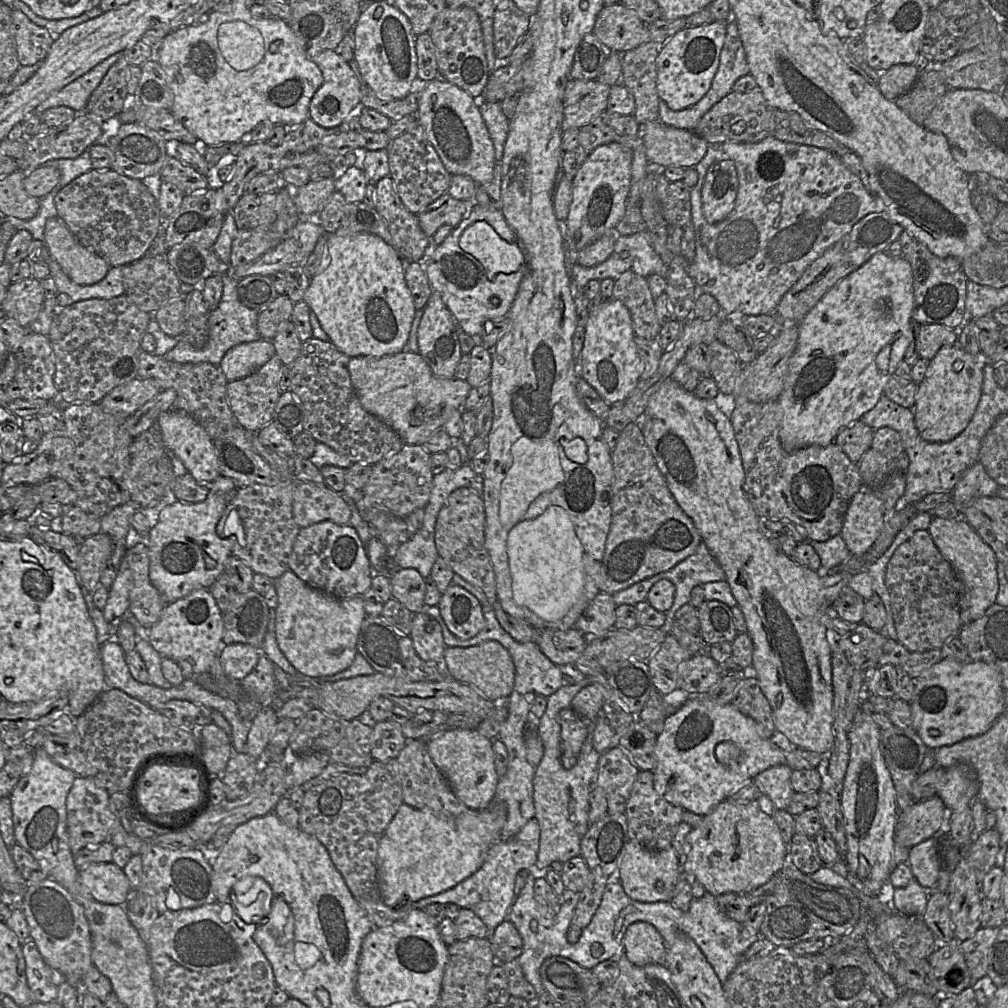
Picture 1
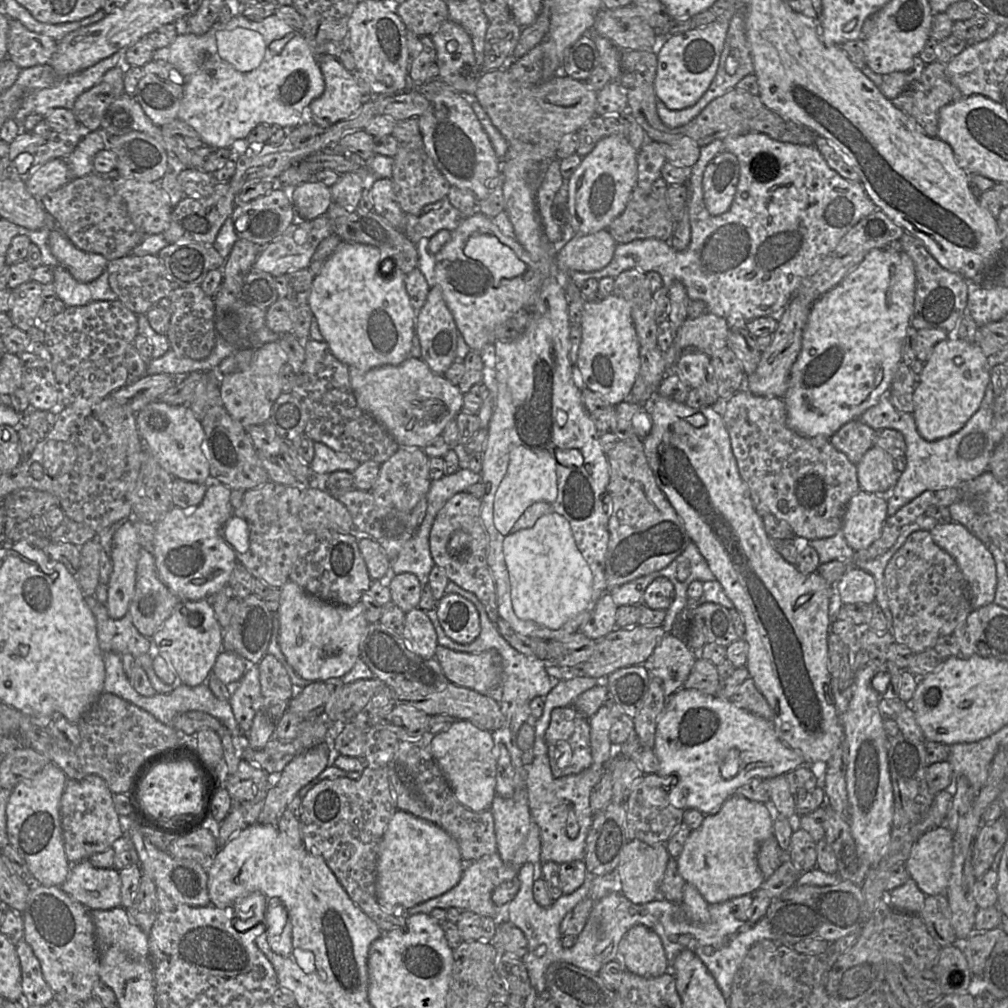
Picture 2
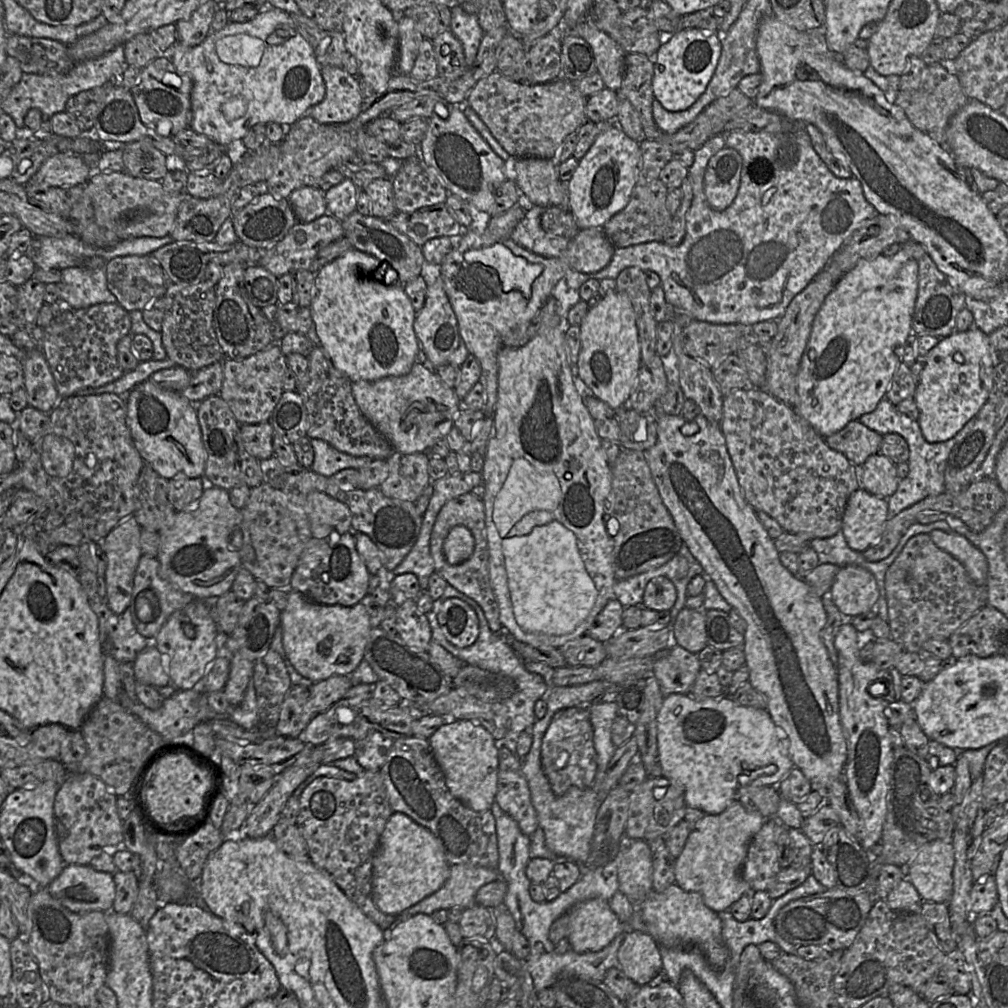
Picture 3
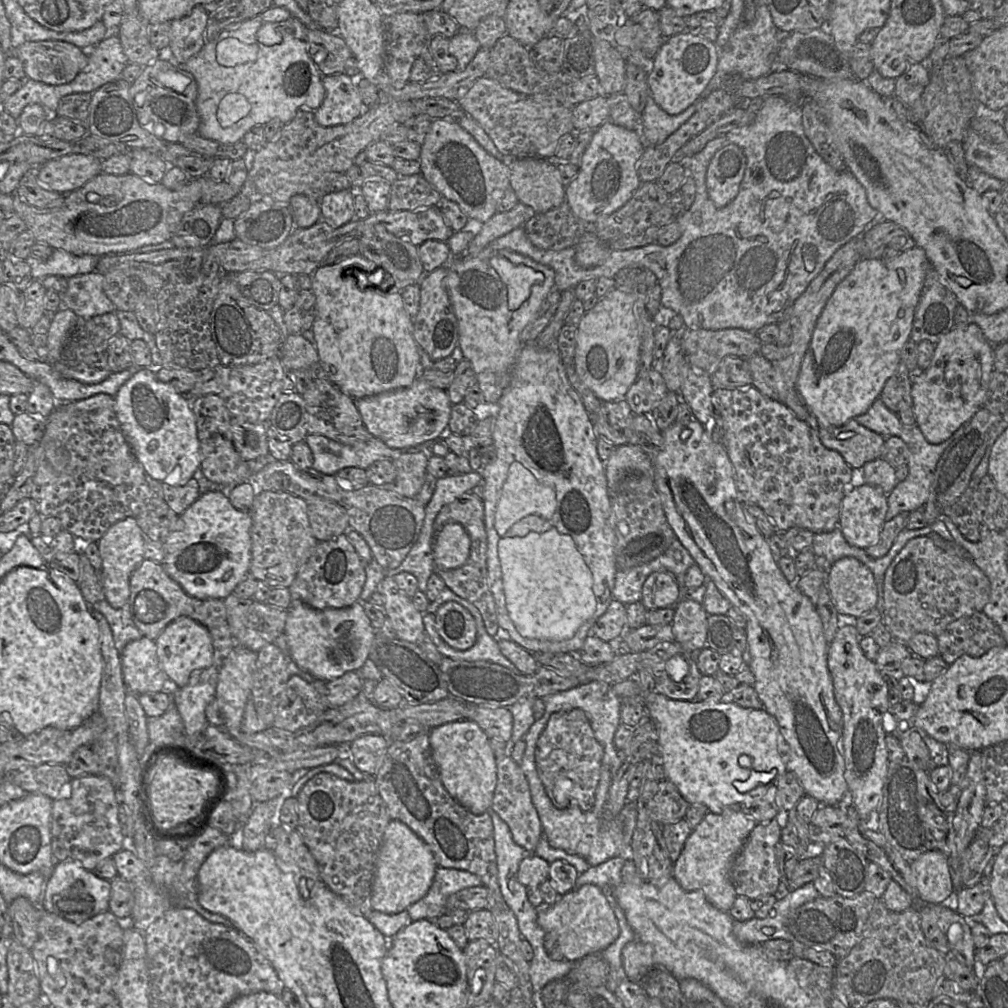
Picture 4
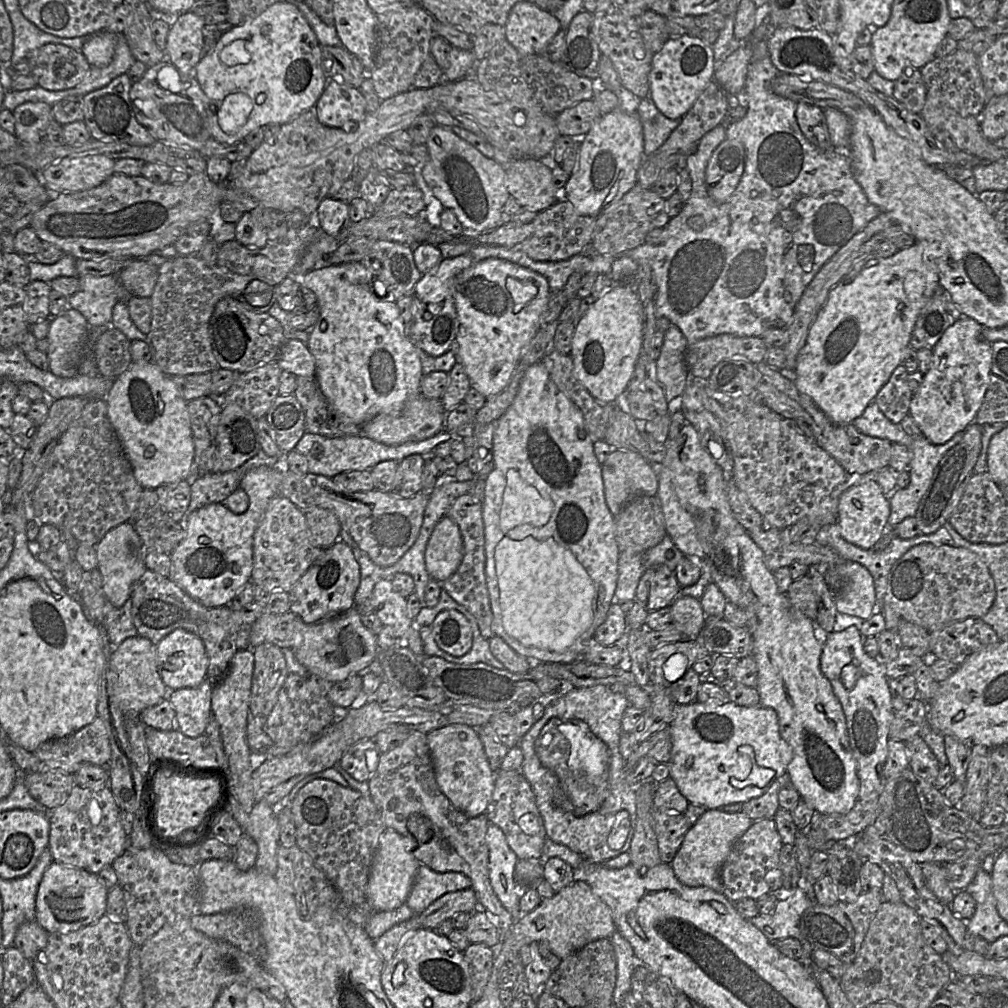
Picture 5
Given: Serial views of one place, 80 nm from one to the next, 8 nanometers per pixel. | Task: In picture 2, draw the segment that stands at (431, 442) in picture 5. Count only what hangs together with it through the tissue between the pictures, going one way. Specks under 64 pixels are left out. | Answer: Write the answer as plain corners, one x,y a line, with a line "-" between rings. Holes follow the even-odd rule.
314,442
314,458
310,464
312,473
319,478
325,478
334,471
353,472
361,463
349,455
334,451
327,445

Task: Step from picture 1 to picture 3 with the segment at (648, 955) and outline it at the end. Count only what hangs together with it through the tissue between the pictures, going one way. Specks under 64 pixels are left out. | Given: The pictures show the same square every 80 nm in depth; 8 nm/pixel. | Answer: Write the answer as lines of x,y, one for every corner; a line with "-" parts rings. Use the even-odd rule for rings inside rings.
647,932
627,933
618,960
625,975
639,986
649,984
663,971
660,946

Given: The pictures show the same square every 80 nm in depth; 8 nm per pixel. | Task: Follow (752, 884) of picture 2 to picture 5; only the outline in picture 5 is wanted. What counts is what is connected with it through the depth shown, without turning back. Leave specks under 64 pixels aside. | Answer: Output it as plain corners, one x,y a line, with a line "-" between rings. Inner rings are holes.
722,809
706,810
685,835
681,847
671,863
677,879
688,887
708,887
723,894
722,866
736,840
750,828
753,822
743,811
729,813

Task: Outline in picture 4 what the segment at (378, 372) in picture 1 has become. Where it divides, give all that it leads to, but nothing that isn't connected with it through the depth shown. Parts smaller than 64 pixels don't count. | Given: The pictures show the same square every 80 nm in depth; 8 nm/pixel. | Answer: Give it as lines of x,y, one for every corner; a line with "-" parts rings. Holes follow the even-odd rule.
420,374
408,387
354,400
368,432
392,449
405,449
436,440
448,429
452,403
447,392
432,387

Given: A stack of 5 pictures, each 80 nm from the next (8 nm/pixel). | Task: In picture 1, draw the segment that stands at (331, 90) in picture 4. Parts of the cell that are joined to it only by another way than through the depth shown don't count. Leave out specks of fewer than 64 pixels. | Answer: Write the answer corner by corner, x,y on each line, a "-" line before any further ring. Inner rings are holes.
330,49
322,51
314,59
311,60
313,60
321,70
323,75
323,84
316,91
310,101
309,118
325,129
336,128
343,124
345,121
349,120
352,116
356,117
357,121
357,118
360,116
360,110
365,107
361,105
362,95
360,91
359,81
357,80
348,62
345,61
335,50

